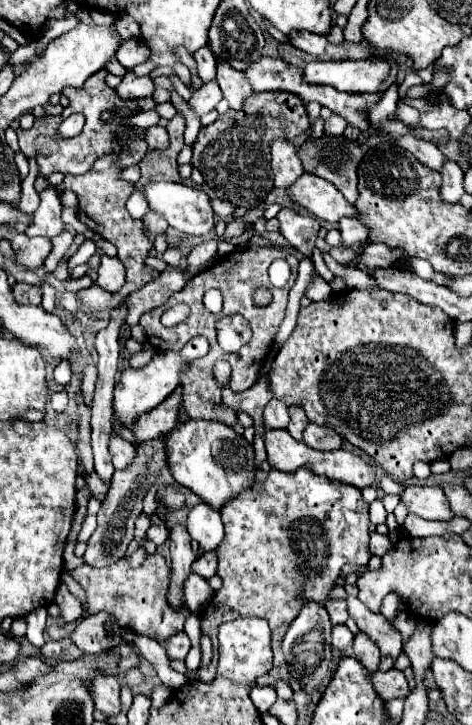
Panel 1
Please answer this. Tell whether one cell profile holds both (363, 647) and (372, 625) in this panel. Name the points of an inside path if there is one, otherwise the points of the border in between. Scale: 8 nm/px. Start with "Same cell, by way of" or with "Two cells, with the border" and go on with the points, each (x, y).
Two cells, with the border (360, 631), (362, 633), (367, 634), (367, 636), (369, 636), (370, 639), (373, 639), (377, 643), (378, 649), (380, 650), (380, 664), (378, 669)

